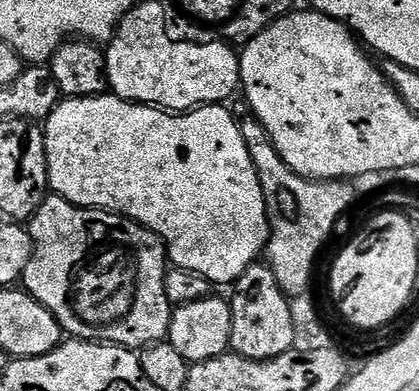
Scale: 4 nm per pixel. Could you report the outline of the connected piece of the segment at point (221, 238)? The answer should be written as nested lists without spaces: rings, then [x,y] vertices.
[[[111,92],[100,94],[96,98],[64,98],[42,126],[51,193],[62,195],[75,206],[86,206],[89,210],[109,210],[112,214],[121,214],[124,218],[145,226],[163,240],[168,261],[175,269],[199,272],[214,284],[234,284],[251,266],[257,265],[259,258],[256,257],[265,253],[268,244],[268,209],[264,203],[262,188],[258,184],[258,176],[254,172],[254,164],[250,160],[250,152],[246,152],[246,140],[242,140],[237,115],[224,109],[228,108],[195,108],[187,111],[186,116],[166,116],[165,111],[160,108],[142,108],[139,102],[118,100]]]

